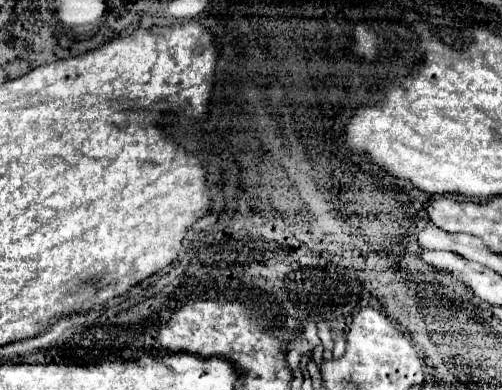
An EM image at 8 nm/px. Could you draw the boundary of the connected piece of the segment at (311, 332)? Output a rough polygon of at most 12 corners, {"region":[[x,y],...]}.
{"region":[[304,321],[304,335],[312,344],[312,350],[321,341],[314,322]]}

